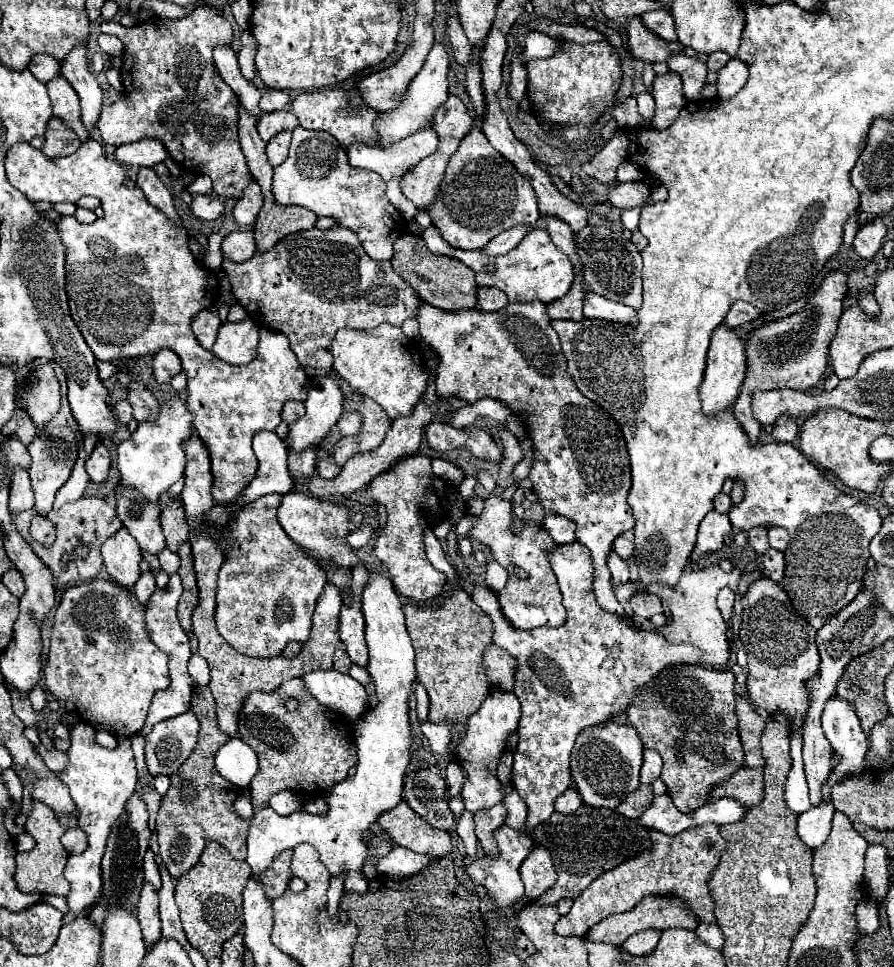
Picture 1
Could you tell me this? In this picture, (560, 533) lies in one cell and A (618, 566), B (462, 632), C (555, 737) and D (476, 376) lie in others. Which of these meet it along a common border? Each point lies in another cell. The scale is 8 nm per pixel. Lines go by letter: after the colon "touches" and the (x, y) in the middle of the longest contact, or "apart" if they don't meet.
A: apart
B: apart
C: touches (566, 544)
D: touches (569, 519)

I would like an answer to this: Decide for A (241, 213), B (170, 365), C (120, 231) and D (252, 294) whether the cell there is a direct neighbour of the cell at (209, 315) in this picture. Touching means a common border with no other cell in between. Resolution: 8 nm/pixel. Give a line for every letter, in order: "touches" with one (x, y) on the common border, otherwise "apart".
A: apart
B: apart
C: touches (194, 333)
D: apart

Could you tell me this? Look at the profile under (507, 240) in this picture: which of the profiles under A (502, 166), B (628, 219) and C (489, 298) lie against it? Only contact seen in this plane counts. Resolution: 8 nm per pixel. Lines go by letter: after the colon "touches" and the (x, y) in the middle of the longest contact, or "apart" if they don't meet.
A: touches (509, 228)
B: apart
C: apart

